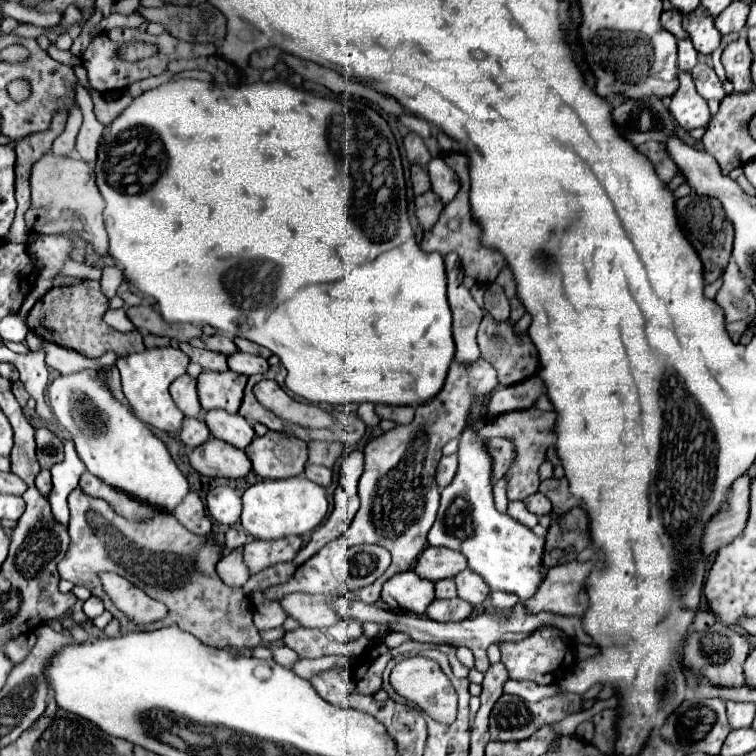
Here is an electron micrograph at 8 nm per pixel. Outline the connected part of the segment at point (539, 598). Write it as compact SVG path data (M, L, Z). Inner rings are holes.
M568 562L554 568L548 568L544 574L544 582L540 582L540 590L528 600L522 602L528 614L538 612L554 612L566 616L582 616L588 606L588 596L582 590L584 580L592 572L592 568L600 568L600 562Z

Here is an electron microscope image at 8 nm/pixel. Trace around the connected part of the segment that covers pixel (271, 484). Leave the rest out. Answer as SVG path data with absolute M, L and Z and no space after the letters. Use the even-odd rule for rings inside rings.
M294 476L286 480L260 480L242 494L242 528L258 540L278 540L290 534L302 536L314 530L328 512L328 500L322 486Z

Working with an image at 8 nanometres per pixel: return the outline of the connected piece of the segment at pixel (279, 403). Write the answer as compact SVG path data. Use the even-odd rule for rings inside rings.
M262 380L256 384L256 398L258 402L272 410L276 416L290 420L294 424L306 426L306 428L328 428L336 422L336 418L318 406L302 404L292 400L274 380Z

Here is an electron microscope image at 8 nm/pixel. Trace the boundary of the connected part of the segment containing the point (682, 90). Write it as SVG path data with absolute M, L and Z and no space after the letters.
M678 72L678 90L670 98L670 112L674 120L684 128L684 130L694 130L698 126L706 126L710 118L710 110L704 98L696 94L694 82L690 72Z

